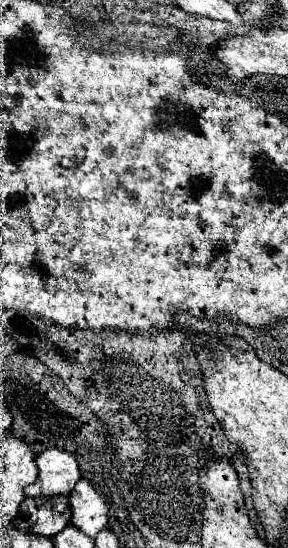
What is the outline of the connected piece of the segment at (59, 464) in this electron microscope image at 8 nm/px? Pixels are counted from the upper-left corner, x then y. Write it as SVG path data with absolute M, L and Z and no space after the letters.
M47 448L37 456L37 482L25 488L27 496L67 496L79 482L81 472L77 460L57 448Z

